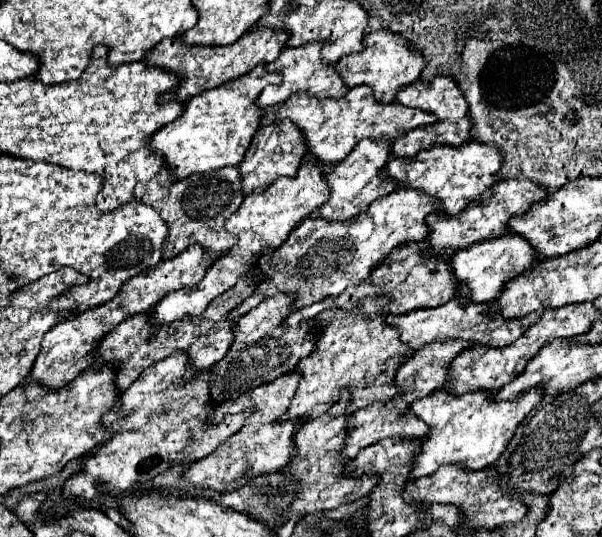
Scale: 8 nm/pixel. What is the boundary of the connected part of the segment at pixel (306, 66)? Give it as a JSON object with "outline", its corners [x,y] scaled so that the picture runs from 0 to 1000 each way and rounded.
{"outline":[[[530,78],[503,82],[497,89],[473,86],[467,93],[463,108],[447,119],[447,130],[470,138],[470,153],[463,160],[444,160],[444,164],[437,164],[427,194],[434,201],[447,201],[447,197],[457,197],[457,194],[470,194],[483,175],[493,175],[500,168],[510,168],[513,175],[520,175],[527,182],[570,182],[580,171],[580,164],[570,153],[570,145],[560,138],[556,119],[540,119],[537,115],[533,89],[537,89],[537,82],[530,82]]]}

